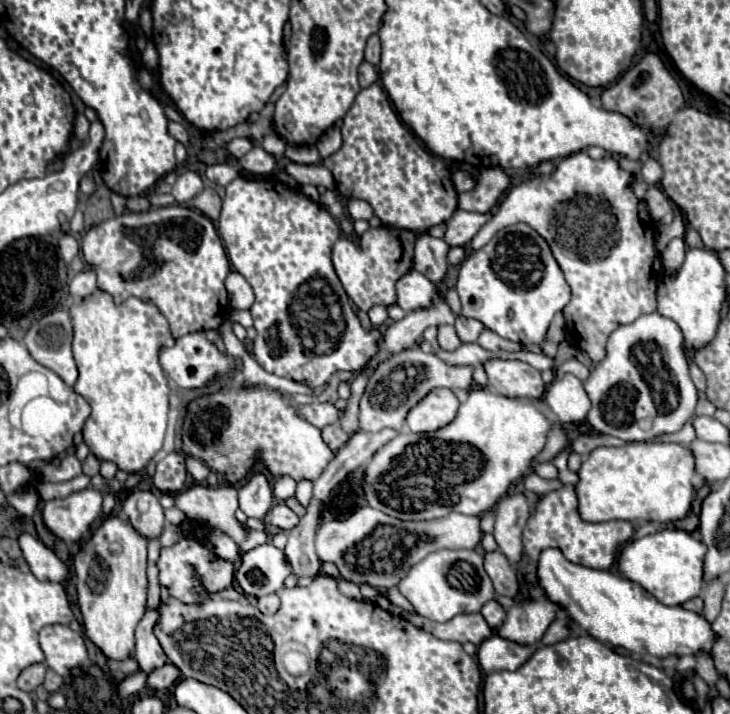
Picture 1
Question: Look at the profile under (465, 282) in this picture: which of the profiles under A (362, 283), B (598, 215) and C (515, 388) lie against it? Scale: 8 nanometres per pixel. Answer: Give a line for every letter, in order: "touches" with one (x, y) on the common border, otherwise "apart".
A: apart
B: touches (549, 248)
C: apart

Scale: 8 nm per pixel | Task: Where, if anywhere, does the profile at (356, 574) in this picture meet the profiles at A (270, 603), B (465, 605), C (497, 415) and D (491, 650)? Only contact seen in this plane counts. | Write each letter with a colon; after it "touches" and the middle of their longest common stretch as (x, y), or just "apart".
A: apart
B: touches (434, 552)
C: touches (420, 519)
D: apart

